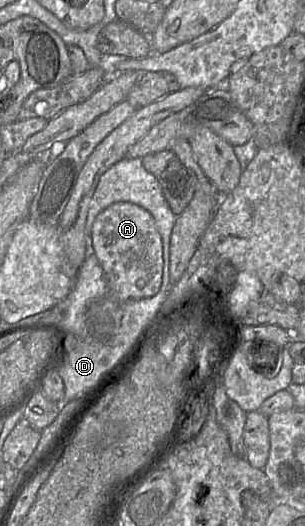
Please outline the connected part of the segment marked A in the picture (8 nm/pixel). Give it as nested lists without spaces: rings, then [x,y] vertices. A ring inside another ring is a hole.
[[[116,202],[101,211],[94,220],[90,236],[91,249],[105,274],[108,296],[91,302],[87,316],[95,335],[109,337],[119,324],[119,305],[159,292],[163,280],[162,239],[151,213],[130,202]]]

